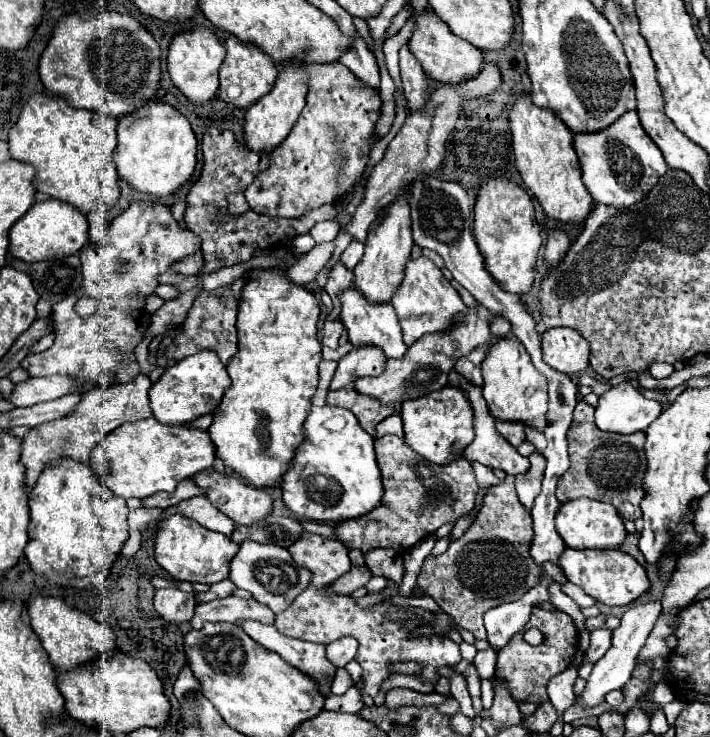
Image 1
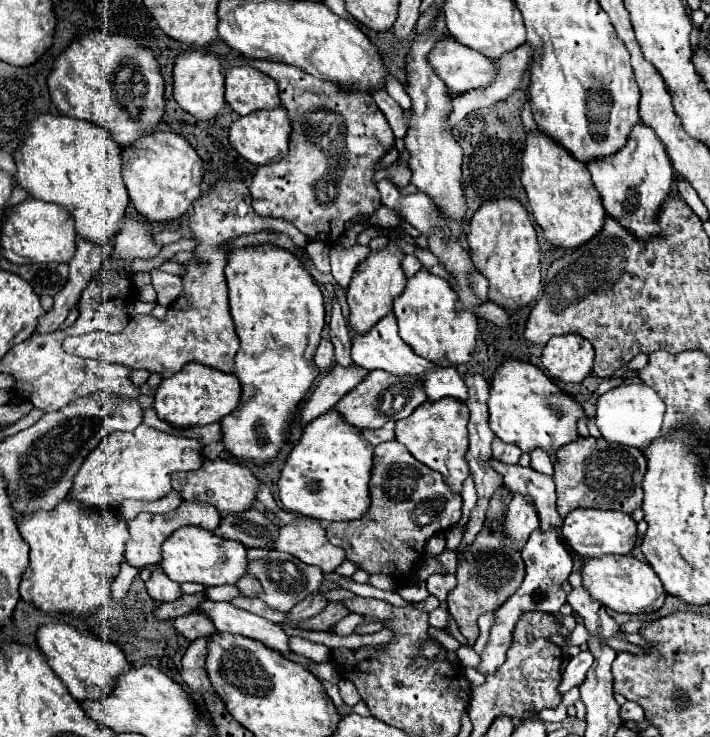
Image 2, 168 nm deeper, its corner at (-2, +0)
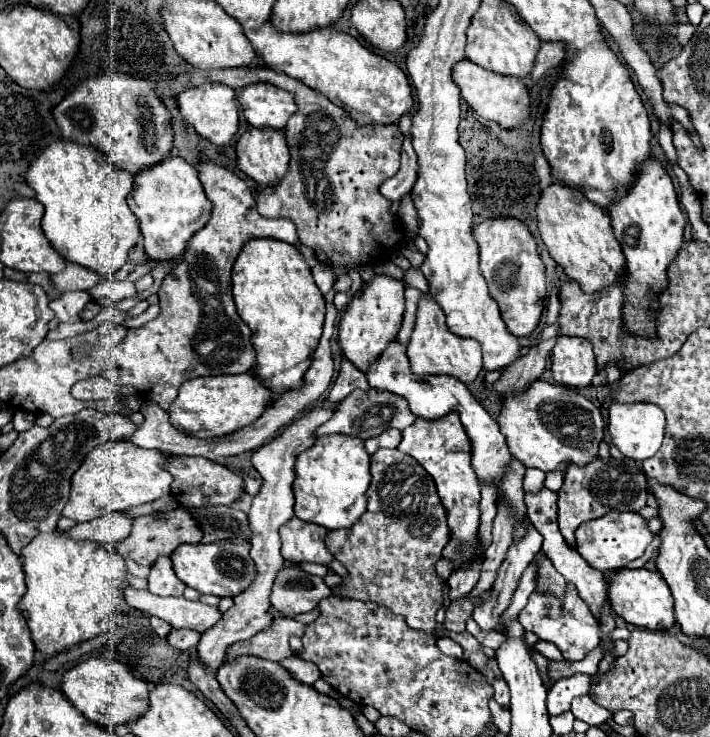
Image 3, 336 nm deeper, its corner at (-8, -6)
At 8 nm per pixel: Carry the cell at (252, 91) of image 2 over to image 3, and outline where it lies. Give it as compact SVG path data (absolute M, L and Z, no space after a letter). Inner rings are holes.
M253 83L241 89L239 103L243 107L245 119L257 129L277 129L283 131L289 117L295 113L297 105L289 91L277 89L271 83Z

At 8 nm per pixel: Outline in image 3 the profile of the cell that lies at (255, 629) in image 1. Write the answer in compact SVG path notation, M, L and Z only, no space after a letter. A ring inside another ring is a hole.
M131 585L123 589L123 599L129 607L155 615L167 621L173 629L193 629L203 633L221 619L221 611L217 607L187 601L185 597L159 597L147 589L135 589Z

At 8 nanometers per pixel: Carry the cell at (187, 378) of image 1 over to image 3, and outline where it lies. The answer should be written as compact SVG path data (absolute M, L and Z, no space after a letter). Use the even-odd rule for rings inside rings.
M253 371L239 375L195 377L179 387L179 395L171 403L169 417L171 425L187 435L199 439L223 437L251 425L255 419L263 415L263 411L271 401L273 401L271 389L267 389Z

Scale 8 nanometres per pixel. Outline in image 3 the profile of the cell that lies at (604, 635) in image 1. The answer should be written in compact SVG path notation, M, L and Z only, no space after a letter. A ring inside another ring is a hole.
M573 675L573 677L567 677L567 679L559 679L551 689L549 689L549 695L547 695L547 711L549 715L561 715L561 713L567 713L569 707L571 707L571 701L573 697L577 695L587 695L589 693L589 675Z

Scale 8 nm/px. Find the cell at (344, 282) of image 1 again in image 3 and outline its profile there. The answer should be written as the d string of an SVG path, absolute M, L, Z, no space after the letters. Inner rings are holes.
M343 359L339 377L335 379L335 383L333 383L333 387L331 387L331 391L329 391L325 401L327 403L339 403L355 389L369 389L367 377L357 367L353 367L347 359Z

